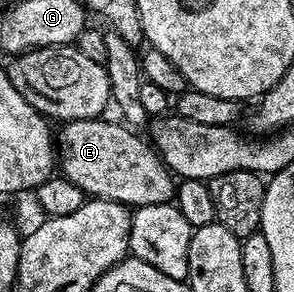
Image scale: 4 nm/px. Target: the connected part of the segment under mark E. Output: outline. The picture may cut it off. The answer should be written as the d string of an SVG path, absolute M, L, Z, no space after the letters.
M118 120L69 121L57 133L62 176L71 180L88 198L119 201L128 207L165 203L175 196L176 178L159 153L138 137L134 128Z

